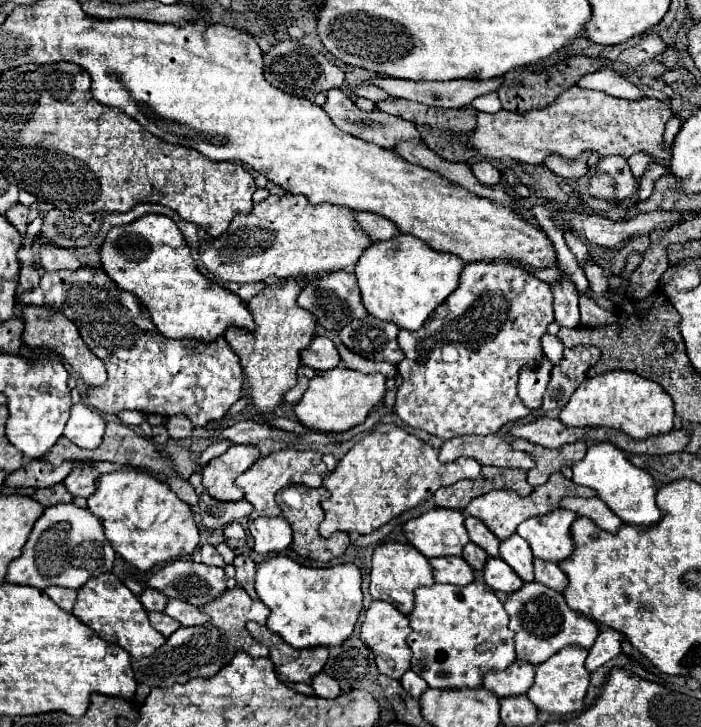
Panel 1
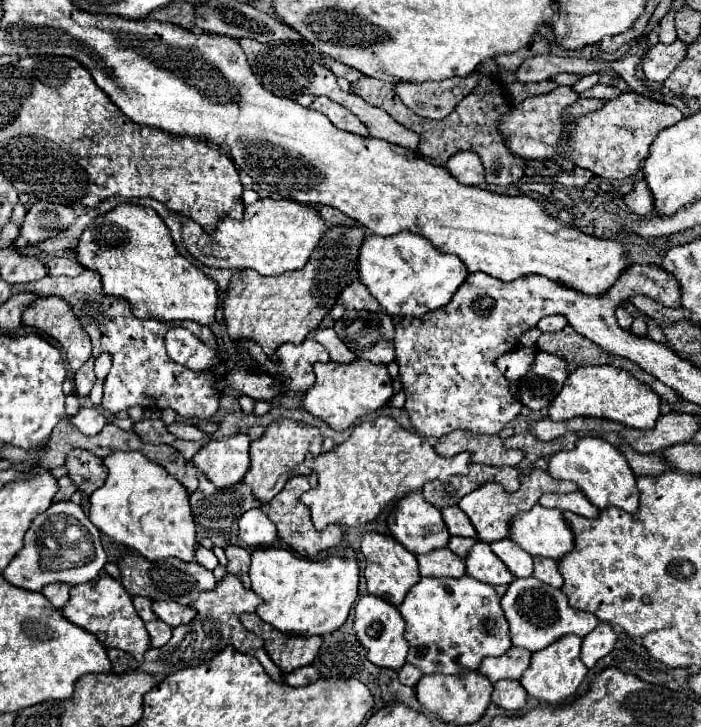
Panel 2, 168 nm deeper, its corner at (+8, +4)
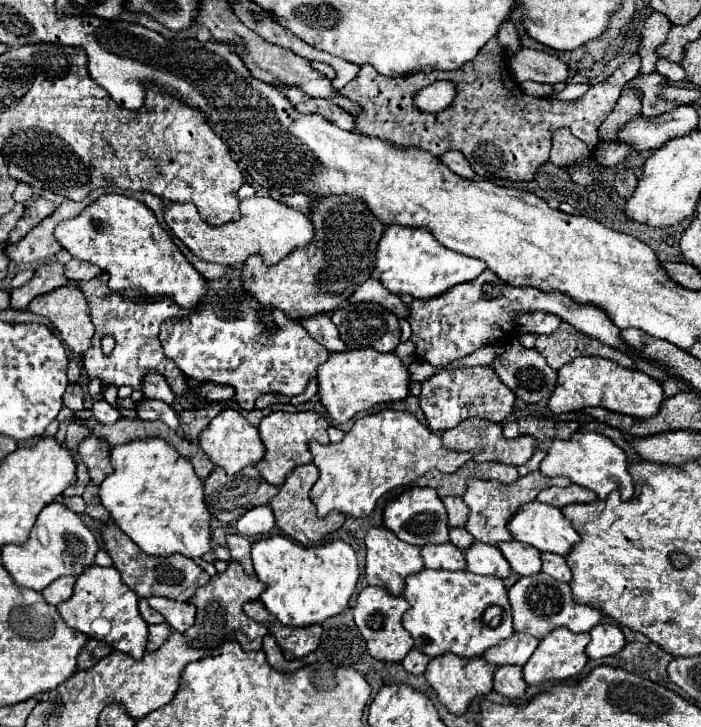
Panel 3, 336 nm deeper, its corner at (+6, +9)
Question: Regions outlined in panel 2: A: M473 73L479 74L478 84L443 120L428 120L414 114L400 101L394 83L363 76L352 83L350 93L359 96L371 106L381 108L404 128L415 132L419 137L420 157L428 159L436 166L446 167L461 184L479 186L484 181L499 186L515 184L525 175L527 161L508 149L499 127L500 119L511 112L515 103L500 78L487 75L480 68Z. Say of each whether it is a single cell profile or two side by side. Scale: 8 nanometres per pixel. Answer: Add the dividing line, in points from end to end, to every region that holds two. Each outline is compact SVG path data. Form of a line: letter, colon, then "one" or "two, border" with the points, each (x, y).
A: two, border (445, 166), (444, 164), (457, 151), (472, 151), (481, 161), (485, 180)

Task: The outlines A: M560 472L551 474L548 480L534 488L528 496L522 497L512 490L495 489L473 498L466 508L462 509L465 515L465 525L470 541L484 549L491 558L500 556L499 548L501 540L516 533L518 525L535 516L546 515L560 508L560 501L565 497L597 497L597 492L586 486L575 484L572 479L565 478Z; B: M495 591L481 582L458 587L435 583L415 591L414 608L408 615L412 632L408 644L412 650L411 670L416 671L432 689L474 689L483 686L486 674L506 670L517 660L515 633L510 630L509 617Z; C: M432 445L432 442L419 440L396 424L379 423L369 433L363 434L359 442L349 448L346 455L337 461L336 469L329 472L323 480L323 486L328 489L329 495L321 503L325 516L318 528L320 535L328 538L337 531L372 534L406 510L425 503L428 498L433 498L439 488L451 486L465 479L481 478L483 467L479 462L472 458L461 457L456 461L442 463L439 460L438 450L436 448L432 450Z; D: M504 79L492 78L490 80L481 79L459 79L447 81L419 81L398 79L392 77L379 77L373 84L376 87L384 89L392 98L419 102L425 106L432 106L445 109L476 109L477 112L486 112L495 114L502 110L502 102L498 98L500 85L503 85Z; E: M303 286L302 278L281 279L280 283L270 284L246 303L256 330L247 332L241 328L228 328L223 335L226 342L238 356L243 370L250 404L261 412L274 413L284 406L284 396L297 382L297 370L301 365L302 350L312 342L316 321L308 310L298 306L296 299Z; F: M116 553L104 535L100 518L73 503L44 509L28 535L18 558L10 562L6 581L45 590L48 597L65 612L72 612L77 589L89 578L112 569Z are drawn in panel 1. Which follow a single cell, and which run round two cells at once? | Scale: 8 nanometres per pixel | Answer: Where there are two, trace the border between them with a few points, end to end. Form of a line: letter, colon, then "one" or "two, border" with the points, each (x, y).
A: two, border (465, 515), (473, 515), (479, 519), (500, 540)
B: one
C: one
D: two, border (496, 92), (491, 91), (478, 95), (461, 108)
E: one
F: two, border (44, 589), (51, 585), (76, 589)

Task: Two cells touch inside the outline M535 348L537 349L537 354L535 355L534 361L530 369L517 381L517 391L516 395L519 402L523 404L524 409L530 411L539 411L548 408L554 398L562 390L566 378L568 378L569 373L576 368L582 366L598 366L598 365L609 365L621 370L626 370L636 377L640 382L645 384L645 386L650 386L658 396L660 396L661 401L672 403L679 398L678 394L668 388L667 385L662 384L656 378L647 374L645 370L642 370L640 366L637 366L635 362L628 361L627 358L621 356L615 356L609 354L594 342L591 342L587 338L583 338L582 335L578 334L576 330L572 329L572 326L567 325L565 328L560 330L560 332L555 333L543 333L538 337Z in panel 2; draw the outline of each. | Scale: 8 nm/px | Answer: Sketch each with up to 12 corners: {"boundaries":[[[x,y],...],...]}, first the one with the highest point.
{"boundaries":[[[572,326],[538,337],[537,351],[566,361],[569,373],[582,366],[626,370],[661,401],[678,394],[635,362],[609,354]],[[537,351],[517,381],[526,410],[544,410],[568,376],[564,359]]]}

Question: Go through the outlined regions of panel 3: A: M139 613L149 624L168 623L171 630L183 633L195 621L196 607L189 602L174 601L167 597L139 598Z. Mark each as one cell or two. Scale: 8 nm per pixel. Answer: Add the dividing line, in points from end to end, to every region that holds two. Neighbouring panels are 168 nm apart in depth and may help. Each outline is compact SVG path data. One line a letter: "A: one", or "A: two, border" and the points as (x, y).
A: two, border (147, 598), (147, 602), (165, 621)

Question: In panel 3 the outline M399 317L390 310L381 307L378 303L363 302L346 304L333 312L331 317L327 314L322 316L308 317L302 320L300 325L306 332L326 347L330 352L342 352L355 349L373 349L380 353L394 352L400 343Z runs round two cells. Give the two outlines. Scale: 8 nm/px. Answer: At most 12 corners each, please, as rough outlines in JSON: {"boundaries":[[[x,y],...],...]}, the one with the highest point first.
{"boundaries":[[[348,303],[331,318],[347,350],[394,352],[399,317]],[[327,314],[308,317],[302,328],[330,352],[347,350]]]}

